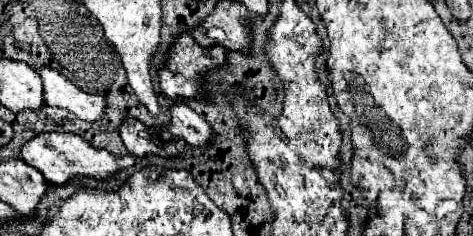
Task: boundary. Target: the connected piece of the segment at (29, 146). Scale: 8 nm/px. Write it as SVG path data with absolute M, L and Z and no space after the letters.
M56 131L34 135L34 139L28 139L22 145L22 149L20 149L20 157L28 165L36 167L46 177L46 181L56 183L56 185L62 185L62 183L70 181L72 175L90 175L90 177L96 177L96 179L106 179L110 173L114 173L118 169L124 169L124 167L130 167L136 161L134 155L116 157L116 155L112 155L106 149L92 147L80 135L74 135L74 133L56 133Z

